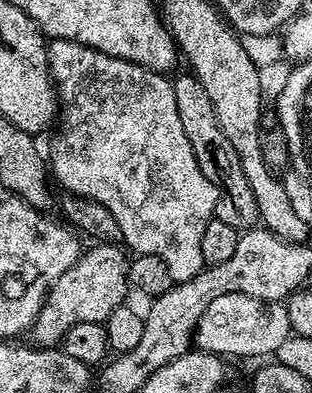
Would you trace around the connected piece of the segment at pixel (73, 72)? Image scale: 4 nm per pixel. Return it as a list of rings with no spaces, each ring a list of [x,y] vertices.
[[[51,40],[47,46],[47,61],[51,67],[51,78],[55,81],[57,100],[61,105],[61,111],[57,116],[59,133],[51,140],[51,156],[49,152],[49,172],[54,183],[56,185],[59,183],[64,193],[83,196],[85,199],[91,199],[108,207],[113,217],[117,218],[118,225],[121,226],[122,243],[132,253],[140,256],[153,254],[161,258],[161,262],[169,266],[169,274],[174,283],[180,284],[192,280],[205,266],[201,258],[201,237],[205,235],[205,226],[215,215],[219,189],[213,182],[209,182],[209,178],[205,178],[205,174],[201,174],[201,166],[197,166],[197,154],[193,154],[193,146],[189,146],[189,138],[181,126],[180,116],[177,115],[177,98],[173,98],[172,81],[164,73],[154,72],[128,60],[113,58],[101,50],[93,50],[81,42],[72,40]]]

